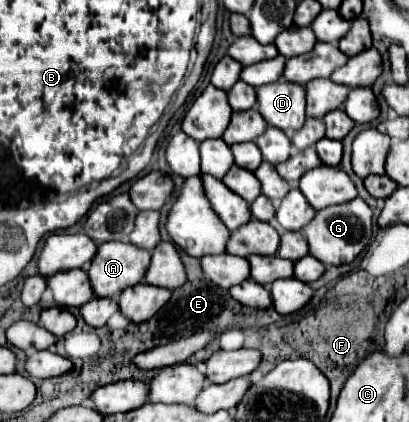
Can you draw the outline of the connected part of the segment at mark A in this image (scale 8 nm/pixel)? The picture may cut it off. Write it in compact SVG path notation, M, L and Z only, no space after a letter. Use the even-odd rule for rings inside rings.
M104 242L90 262L88 278L96 296L118 296L124 288L134 286L146 274L150 252L126 242Z

